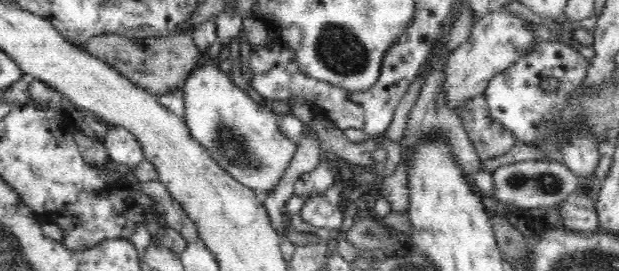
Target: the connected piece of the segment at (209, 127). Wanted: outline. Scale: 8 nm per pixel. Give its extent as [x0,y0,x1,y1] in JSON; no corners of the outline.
[180,58,298,193]

